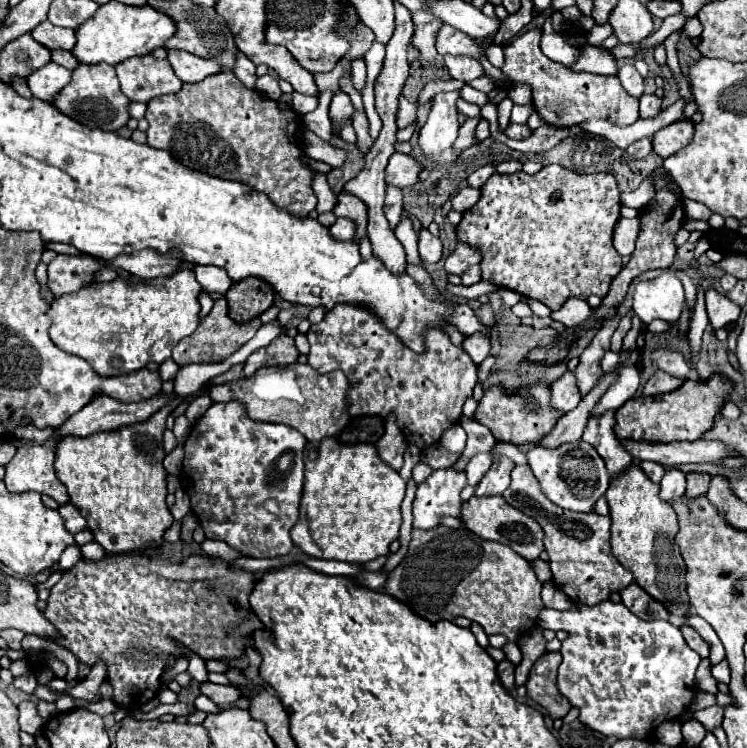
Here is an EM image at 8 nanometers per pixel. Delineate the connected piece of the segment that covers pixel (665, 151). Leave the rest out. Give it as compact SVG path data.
M681 120L681 122L673 122L665 128L661 128L653 138L653 152L661 158L669 158L671 154L675 154L677 150L685 148L691 138L693 138L693 122L689 120Z

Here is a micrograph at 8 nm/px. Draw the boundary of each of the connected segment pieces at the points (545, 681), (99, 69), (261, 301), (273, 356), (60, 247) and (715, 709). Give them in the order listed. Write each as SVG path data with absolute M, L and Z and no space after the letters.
M559 652L543 654L533 664L533 668L529 672L529 680L525 684L527 696L533 702L537 702L539 706L543 706L553 720L563 718L571 710L571 704L565 700L565 696L561 696L561 692L555 686L559 664L561 664Z
M79 64L73 70L73 78L69 86L63 88L61 94L57 94L57 100L53 104L61 108L61 112L65 112L67 116L73 116L73 120L89 128L101 128L101 130L111 130L111 132L117 132L119 128L127 126L131 118L129 116L131 100L121 92L119 80L115 76L115 68L109 64L95 64L95 66Z
M245 278L231 284L225 300L229 306L229 318L233 318L237 324L245 324L253 318L259 318L273 306L273 290L259 278Z
M281 334L269 346L259 348L247 358L243 374L253 376L263 366L289 366L289 364L295 364L297 358L299 358L299 352L295 348L293 338L289 338L287 334Z
M48 242L45 244L45 246L47 249L53 250L58 254L69 254L75 256L81 256L81 254L83 254L82 252L79 252L79 250L77 250L74 246L69 244Z
M711 706L711 708L705 708L705 710L693 712L691 718L699 720L699 722L705 726L705 730L713 730L713 728L721 726L723 708L721 708L721 706Z

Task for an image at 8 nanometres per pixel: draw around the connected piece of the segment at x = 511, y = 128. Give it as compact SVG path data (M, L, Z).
M509 124L505 128L505 134L507 138L515 138L515 140L523 140L527 136L531 136L531 130L527 126L521 126L521 124Z

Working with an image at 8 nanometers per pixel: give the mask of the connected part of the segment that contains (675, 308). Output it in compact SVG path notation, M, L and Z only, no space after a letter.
M665 270L661 276L639 282L635 286L633 312L645 326L649 326L649 322L655 318L665 322L677 322L683 312L683 304L683 284L671 270Z

